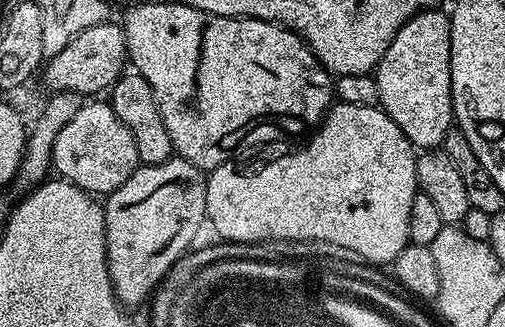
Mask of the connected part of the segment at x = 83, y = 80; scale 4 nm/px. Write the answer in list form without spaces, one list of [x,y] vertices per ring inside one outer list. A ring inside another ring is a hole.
[[[106,20],[79,32],[44,63],[43,75],[50,91],[70,90],[82,96],[97,96],[100,90],[108,91],[117,83],[127,66],[125,31],[120,25],[112,26],[111,23]]]

